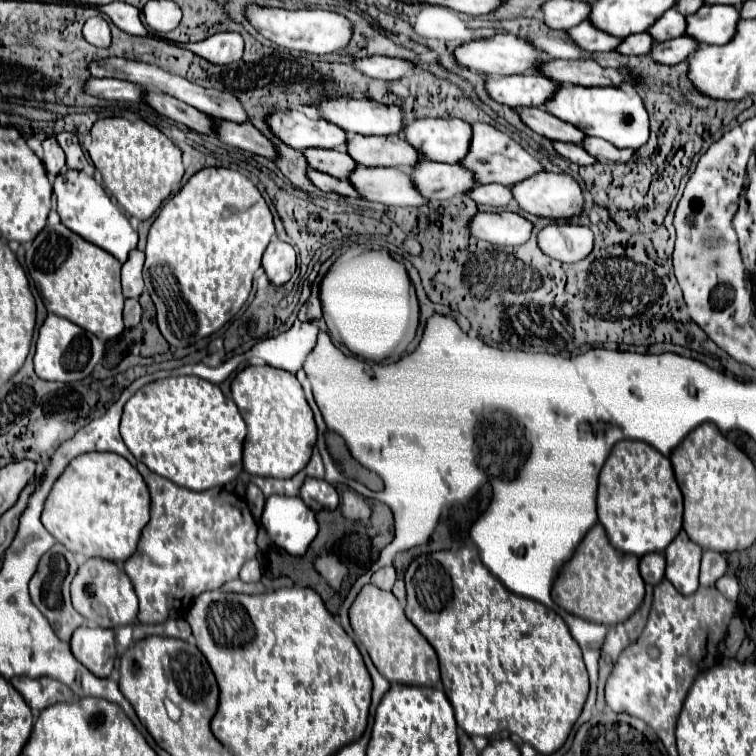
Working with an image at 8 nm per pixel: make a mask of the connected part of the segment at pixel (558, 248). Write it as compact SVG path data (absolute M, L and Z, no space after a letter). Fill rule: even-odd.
M550 225L540 231L538 245L552 259L576 263L594 249L594 233L580 225Z

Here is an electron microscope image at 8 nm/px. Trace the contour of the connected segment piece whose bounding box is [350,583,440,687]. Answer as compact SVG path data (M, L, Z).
M372 583L364 585L354 605L350 607L350 623L360 643L366 647L372 663L390 683L426 685L426 687L438 685L440 669L436 651L426 641L426 637L408 621L402 603L392 595L392 591L382 591Z

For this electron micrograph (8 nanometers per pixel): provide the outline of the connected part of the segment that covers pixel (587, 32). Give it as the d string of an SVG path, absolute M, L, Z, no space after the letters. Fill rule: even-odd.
M584 21L582 25L576 25L572 31L568 31L570 37L586 51L594 53L594 51L614 51L614 47L620 41L620 37L614 37L610 33L604 33L604 31L598 31L592 23Z

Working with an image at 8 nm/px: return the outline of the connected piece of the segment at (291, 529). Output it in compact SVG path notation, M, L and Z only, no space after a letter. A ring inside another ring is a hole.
M272 495L266 499L266 507L262 513L262 525L268 531L274 545L286 549L290 555L304 555L308 545L318 533L316 515L310 507L304 505L300 497L286 497L286 495Z

